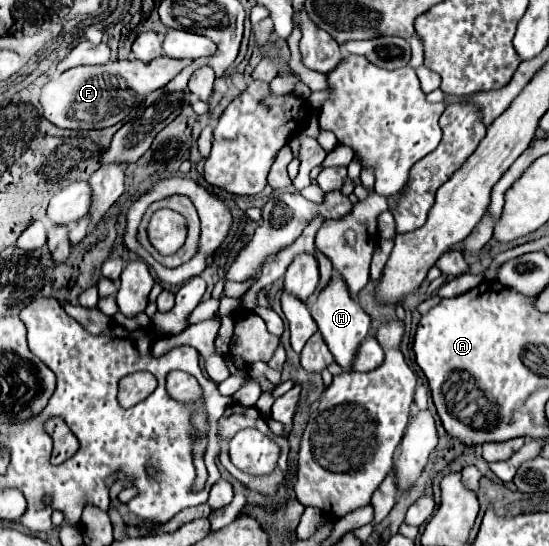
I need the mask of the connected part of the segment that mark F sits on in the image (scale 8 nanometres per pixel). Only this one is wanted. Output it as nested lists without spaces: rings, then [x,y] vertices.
[[[162,55],[148,65],[142,61],[110,61],[92,67],[88,65],[72,67],[42,87],[40,93],[42,115],[60,129],[112,127],[120,123],[132,109],[136,109],[146,99],[148,93],[164,87],[190,63],[192,63],[190,59],[170,59]]]

